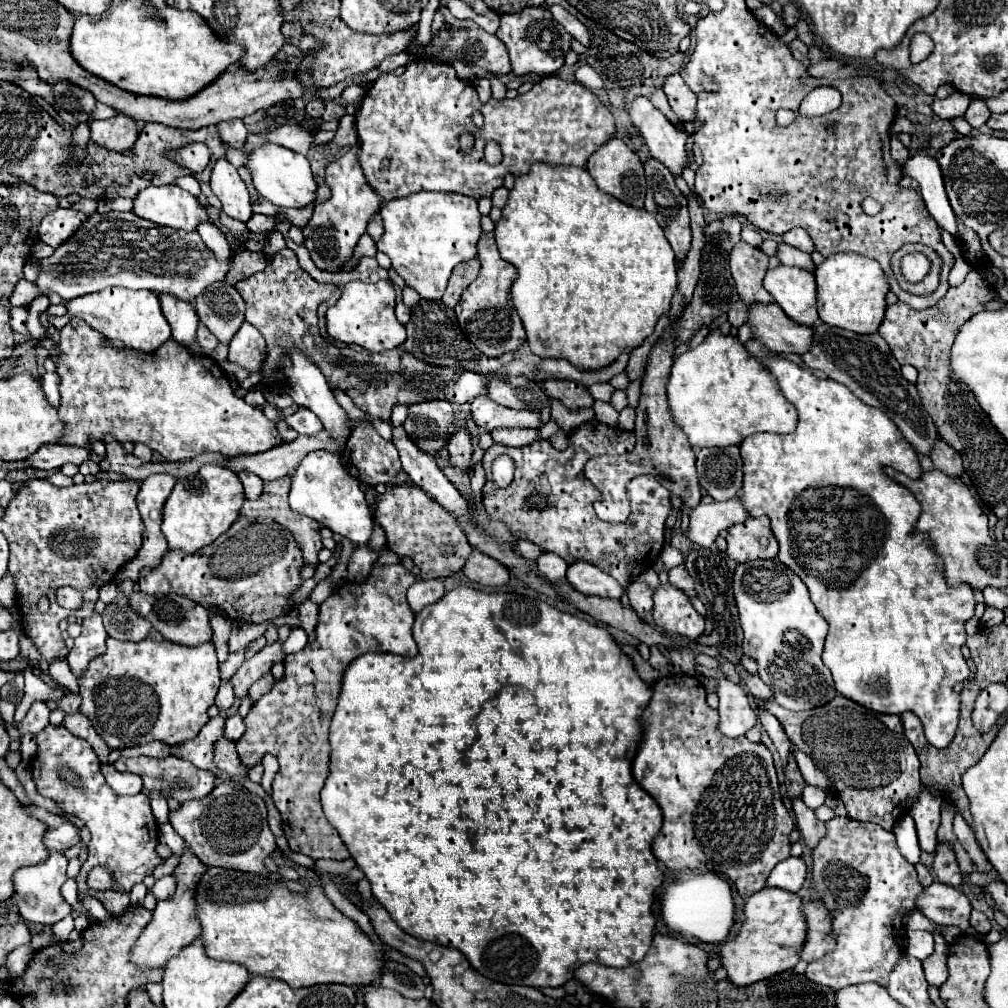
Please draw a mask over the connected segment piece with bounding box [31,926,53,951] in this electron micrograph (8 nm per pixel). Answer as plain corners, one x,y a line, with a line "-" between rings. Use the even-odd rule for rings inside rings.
44,926
43,931
31,939
31,947
37,949
37,951
47,947
50,944
49,942
52,935
52,929

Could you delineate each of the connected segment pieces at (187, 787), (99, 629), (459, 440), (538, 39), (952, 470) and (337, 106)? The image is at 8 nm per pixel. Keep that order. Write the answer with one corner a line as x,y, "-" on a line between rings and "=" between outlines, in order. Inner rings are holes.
169,755
165,759
153,759
153,757
131,757
131,759
125,759
121,757
117,763
115,763
117,771
131,771
131,773
137,773
141,775
143,779
143,785
147,787
147,791
161,791
167,799
173,797
175,801
179,803
185,803
185,801
191,801
191,799
201,799
205,797
207,793
211,793
211,789
215,787
217,779
213,773
209,771
203,771
203,769
197,769
193,763
185,761
185,759
179,759
175,755
=
93,613
89,619
85,619
81,627
83,627
83,631
75,639
75,645
67,655
67,661
69,661
75,677
81,677
85,673
89,661
105,651
105,641
107,641
107,631
103,627
99,613
=
455,427
451,441
447,443
447,451
449,451
449,459
451,463
459,469
459,471
467,471
467,467
471,465
471,435
465,427
=
527,7
519,13
501,13
497,37
507,45
515,75
543,73
549,75
565,65
565,55
571,51
571,35
553,19
547,7
=
937,441
935,447
933,447
933,453
931,453
931,459
933,459
935,467
937,467
941,473
947,473
947,475
953,475
953,477
961,477
961,473
963,473
961,457
959,457
959,453
957,453
953,447
949,447
947,443
=
327,101
325,103
325,113
323,113
323,121
331,121
331,119
341,119
345,115
345,107
337,101

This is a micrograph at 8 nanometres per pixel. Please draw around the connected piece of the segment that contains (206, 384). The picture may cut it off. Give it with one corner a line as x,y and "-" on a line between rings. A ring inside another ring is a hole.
77,317
61,329
59,349
63,355
51,355
61,377
59,417
67,423
59,443
91,449
89,437
103,439
105,433
113,433
119,443
145,443
167,461
185,461
205,451
217,451
225,457
255,455
285,443
277,433
275,421
267,419
261,407
251,407
233,393
227,375
211,357
189,353
179,343
167,341
157,349
159,357
147,361
145,357
129,357
123,351
103,347
101,343
103,337

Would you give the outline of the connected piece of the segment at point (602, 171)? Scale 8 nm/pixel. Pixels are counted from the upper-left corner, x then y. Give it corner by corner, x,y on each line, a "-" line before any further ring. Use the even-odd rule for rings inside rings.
611,139
601,149
597,149
587,163
587,171
595,179
597,187
619,201
631,205
631,207
643,207
645,201
645,175
643,175
643,163
639,157
627,147
623,139

